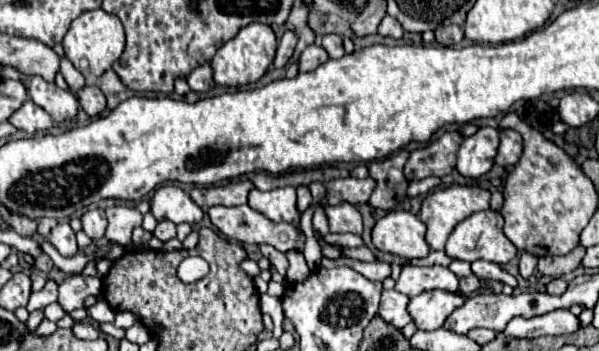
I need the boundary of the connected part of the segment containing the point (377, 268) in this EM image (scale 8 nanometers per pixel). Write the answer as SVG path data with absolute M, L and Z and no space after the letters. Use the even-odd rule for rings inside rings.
M346 258L344 262L340 262L340 266L348 266L348 268L354 268L356 272L360 272L364 278L372 280L372 282L382 282L384 278L390 276L390 264L384 264L384 262L360 262L360 260L354 260L354 258Z

